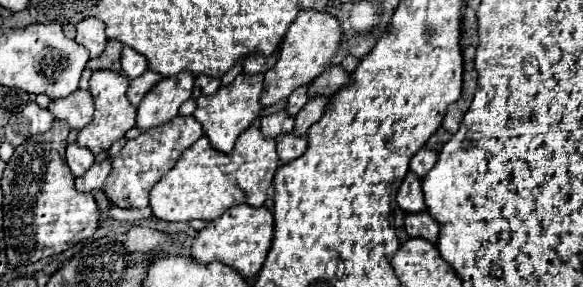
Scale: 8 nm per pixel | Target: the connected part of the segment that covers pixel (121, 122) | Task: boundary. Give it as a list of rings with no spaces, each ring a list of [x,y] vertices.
[[[98,70],[92,72],[90,78],[90,92],[94,98],[94,120],[80,130],[78,134],[78,144],[84,148],[90,148],[92,154],[98,154],[98,150],[108,150],[116,140],[124,138],[124,134],[134,128],[136,124],[136,108],[128,102],[126,98],[126,88],[128,88],[128,78],[122,76],[120,72],[112,72],[112,70]]]

